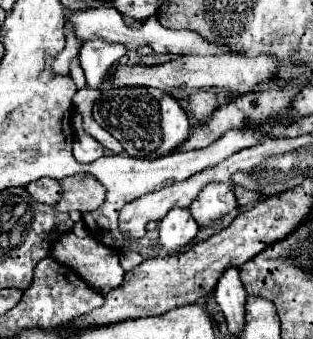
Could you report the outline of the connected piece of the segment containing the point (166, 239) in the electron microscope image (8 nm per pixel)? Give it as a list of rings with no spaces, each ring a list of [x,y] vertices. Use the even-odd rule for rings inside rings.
[[[173,208],[161,222],[159,222],[159,244],[165,252],[173,254],[185,248],[197,234],[199,226],[191,218],[189,210]]]

